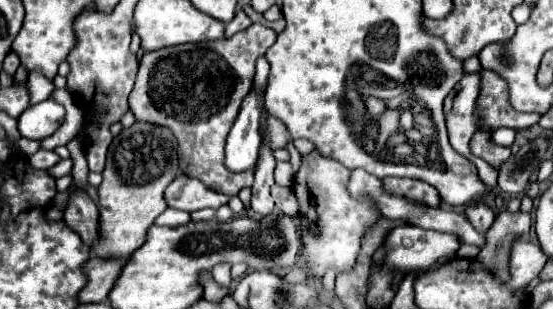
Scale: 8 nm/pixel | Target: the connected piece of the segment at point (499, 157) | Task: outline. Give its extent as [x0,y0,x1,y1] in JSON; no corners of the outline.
[471,130,511,168]

